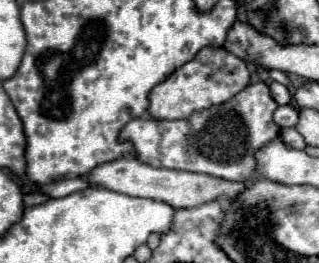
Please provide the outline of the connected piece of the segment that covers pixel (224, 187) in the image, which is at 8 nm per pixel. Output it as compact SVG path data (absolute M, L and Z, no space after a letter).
M122 156L112 162L96 166L92 172L88 172L86 182L90 186L100 186L116 192L124 192L130 196L146 196L152 200L166 200L168 204L174 204L176 208L192 208L204 202L210 202L218 196L234 196L238 188L244 188L240 182L228 182L228 180L218 180L214 176L206 174L194 174L194 172L180 172L180 170L162 170L162 168L152 168L148 164L138 162L134 156Z

